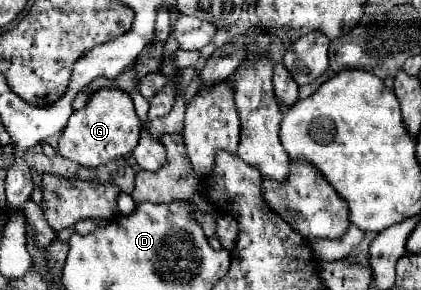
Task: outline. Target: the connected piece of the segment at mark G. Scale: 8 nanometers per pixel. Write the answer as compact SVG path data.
M103 88L91 96L89 104L83 110L71 114L69 124L61 130L57 152L63 158L79 162L85 168L95 168L129 154L133 146L137 146L139 134L141 122L135 114L133 100L121 90Z

